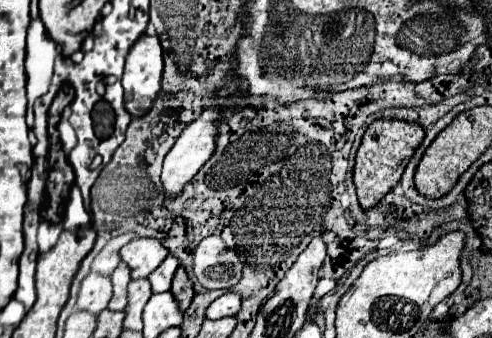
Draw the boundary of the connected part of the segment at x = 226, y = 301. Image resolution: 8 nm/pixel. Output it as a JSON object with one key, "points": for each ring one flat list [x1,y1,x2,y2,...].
{"points":[[224,293,222,297,218,297,206,311,208,319,222,319,222,317,230,317,236,315,240,311,240,301,242,297,238,293]]}

